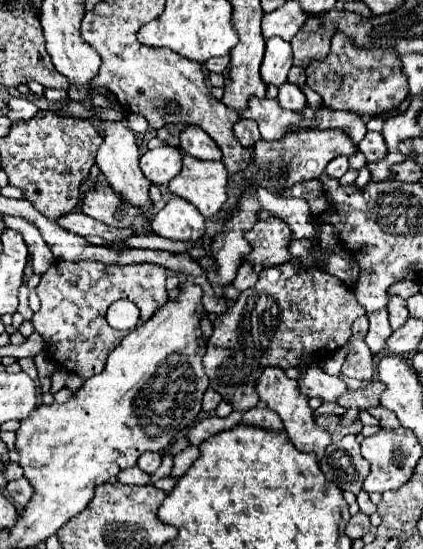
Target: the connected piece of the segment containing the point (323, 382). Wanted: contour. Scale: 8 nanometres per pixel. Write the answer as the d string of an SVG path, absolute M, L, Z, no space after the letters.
M316 362L308 364L308 368L298 376L298 384L304 394L322 396L324 402L336 402L336 398L346 392L346 384L338 376L324 374Z

